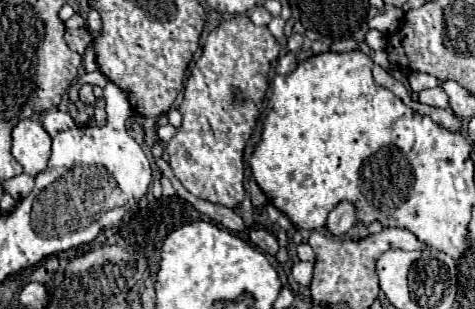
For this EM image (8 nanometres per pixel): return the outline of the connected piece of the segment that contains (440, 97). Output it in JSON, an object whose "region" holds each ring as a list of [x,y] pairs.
{"region":[[[443,88],[421,90],[421,94],[419,94],[419,100],[421,100],[423,104],[429,104],[429,106],[439,106],[439,108],[447,108],[447,106],[449,106],[449,98],[445,96]]]}

